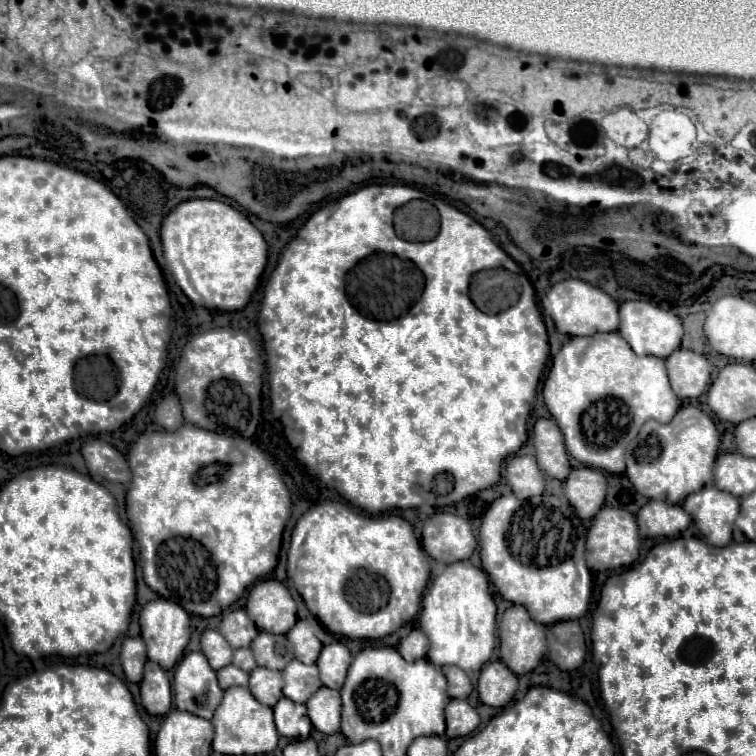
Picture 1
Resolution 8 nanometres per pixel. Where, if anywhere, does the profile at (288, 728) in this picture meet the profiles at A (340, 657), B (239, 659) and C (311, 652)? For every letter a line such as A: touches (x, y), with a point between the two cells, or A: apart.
A: apart
B: apart
C: apart

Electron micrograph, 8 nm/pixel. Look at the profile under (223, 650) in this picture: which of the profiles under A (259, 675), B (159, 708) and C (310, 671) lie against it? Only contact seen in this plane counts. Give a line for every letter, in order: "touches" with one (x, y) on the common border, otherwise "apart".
A: apart
B: apart
C: apart

